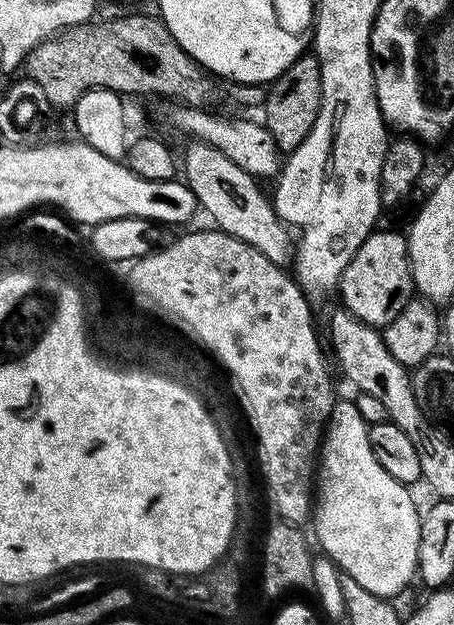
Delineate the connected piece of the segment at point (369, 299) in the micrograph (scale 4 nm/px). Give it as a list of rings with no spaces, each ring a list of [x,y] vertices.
[[[373,231],[363,246],[355,250],[355,258],[347,262],[347,270],[343,270],[339,285],[339,297],[345,303],[342,304],[344,311],[378,330],[384,330],[391,322],[395,322],[399,310],[403,310],[403,306],[407,306],[407,302],[415,296],[406,233],[381,231]]]

